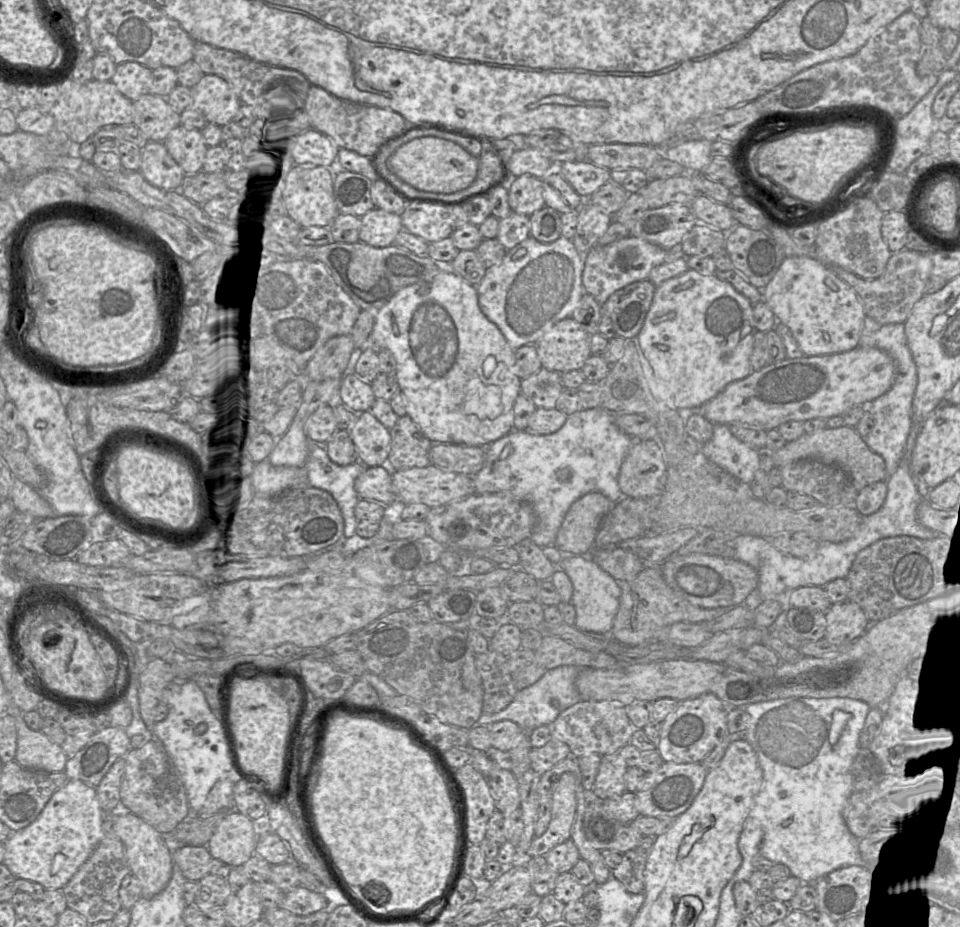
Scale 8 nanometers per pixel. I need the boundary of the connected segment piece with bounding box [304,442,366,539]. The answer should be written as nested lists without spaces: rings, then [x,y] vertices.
[[[310,442],[304,467],[307,485],[329,492],[337,502],[344,519],[344,539],[351,538],[359,522],[355,517],[355,506],[360,499],[355,481],[366,466],[359,461],[346,466],[335,464],[327,454],[326,443]]]

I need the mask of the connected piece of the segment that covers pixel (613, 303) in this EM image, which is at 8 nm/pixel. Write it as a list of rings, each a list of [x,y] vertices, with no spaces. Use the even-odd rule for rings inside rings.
[[[649,280],[631,283],[611,294],[602,305],[612,321],[617,336],[637,337],[650,308],[656,286]]]

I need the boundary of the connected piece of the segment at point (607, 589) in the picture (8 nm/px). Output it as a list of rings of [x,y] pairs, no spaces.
[[[565,555],[557,566],[569,576],[573,584],[573,595],[570,603],[576,610],[574,626],[589,633],[610,634],[619,609],[620,582],[603,570],[588,555]]]

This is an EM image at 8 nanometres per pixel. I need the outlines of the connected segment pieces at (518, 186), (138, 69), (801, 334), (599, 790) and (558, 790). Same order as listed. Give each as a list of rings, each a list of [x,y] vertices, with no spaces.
[[[531,175],[512,178],[508,186],[508,201],[515,213],[530,216],[545,207],[542,179]]]
[[[134,61],[117,64],[111,82],[127,98],[136,100],[149,94],[152,70]]]
[[[805,256],[786,257],[773,278],[762,289],[762,301],[774,313],[778,323],[790,330],[804,355],[842,353],[859,346],[866,317],[864,307],[855,291],[820,260]]]
[[[618,754],[601,757],[599,769],[591,791],[602,800],[610,800],[625,791],[625,773],[627,766]]]
[[[570,772],[563,773],[553,791],[552,819],[543,834],[533,837],[525,851],[528,857],[544,856],[555,846],[570,840],[577,804],[574,775]]]

